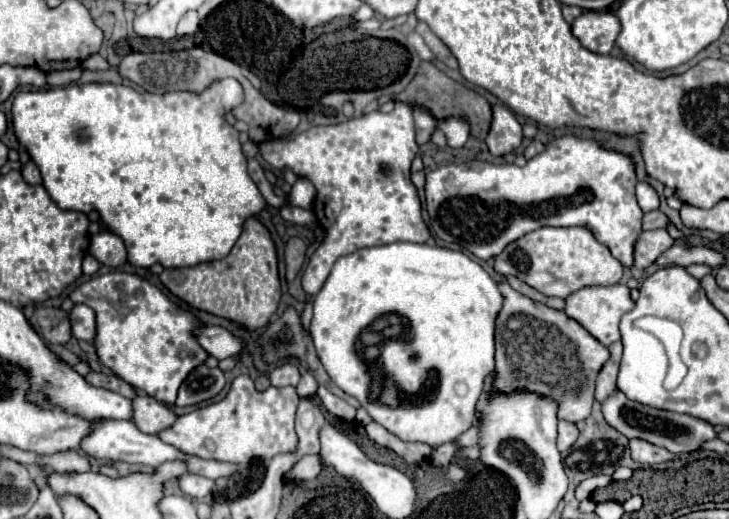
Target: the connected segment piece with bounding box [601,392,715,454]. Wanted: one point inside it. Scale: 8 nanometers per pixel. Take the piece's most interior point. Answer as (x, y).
(678, 432)

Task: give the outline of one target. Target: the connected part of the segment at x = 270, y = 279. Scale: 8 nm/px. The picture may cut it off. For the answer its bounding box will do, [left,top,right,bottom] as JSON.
[159,218,281,332]

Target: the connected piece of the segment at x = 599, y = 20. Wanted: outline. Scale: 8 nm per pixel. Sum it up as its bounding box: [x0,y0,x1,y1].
[571,12,617,54]

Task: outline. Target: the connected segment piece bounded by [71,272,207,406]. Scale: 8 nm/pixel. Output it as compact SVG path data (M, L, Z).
M109 272L95 276L77 286L71 300L91 306L97 314L95 348L101 364L163 406L175 402L185 374L207 358L207 352L193 342L191 330L199 324L193 314L181 310L159 288L137 274Z

